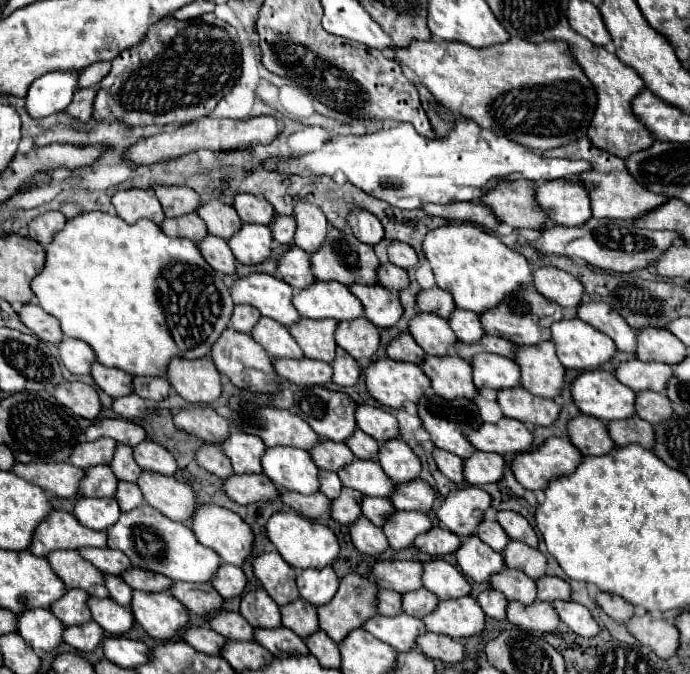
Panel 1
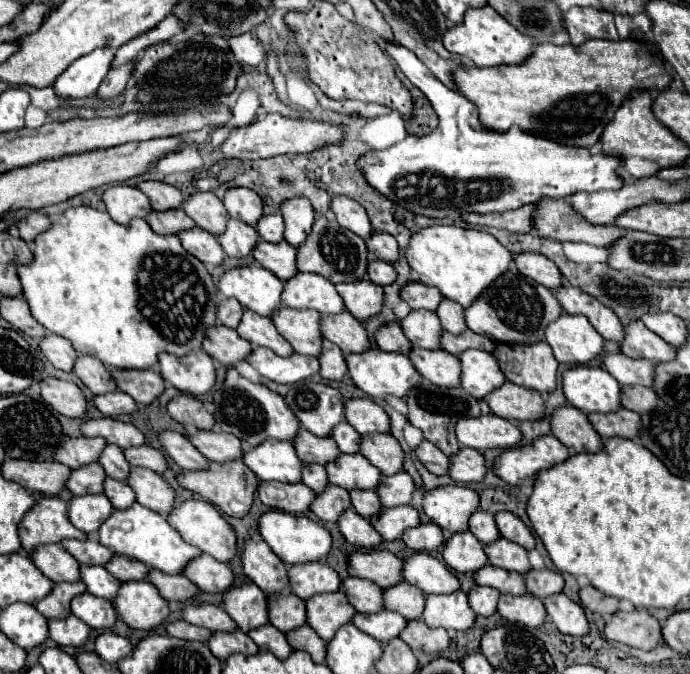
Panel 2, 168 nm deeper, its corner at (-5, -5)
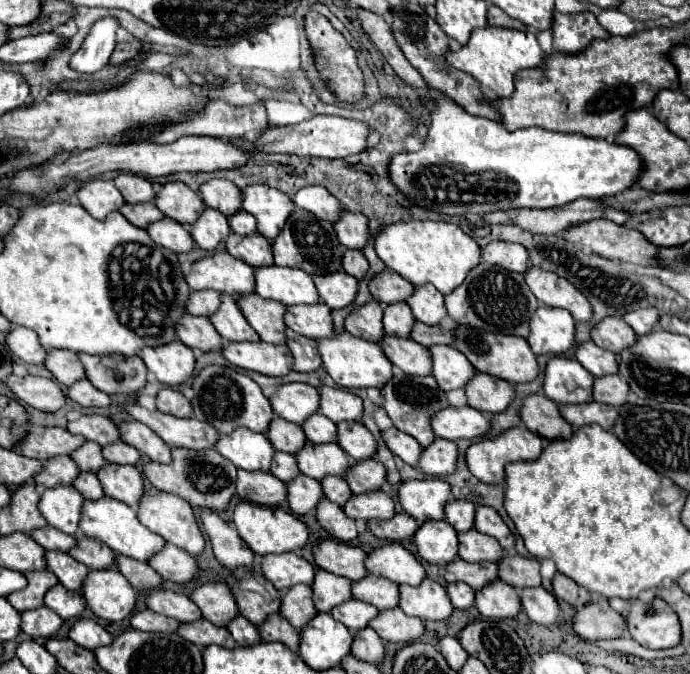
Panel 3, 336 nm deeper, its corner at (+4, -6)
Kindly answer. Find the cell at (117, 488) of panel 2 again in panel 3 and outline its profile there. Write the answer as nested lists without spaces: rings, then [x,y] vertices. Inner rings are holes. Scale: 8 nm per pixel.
[[[79,473],[79,477],[75,479],[75,485],[73,485],[73,487],[75,487],[85,499],[97,501],[97,499],[105,497],[103,487],[101,487],[97,475],[93,475],[93,473]]]

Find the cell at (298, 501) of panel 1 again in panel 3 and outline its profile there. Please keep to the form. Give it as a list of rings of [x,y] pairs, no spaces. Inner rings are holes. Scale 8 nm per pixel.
[[[237,471],[237,493],[241,499],[265,507],[281,507],[287,501],[287,485],[263,471]]]

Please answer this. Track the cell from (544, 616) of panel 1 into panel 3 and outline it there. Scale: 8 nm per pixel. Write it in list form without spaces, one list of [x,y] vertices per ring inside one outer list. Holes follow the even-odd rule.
[[[495,581],[475,593],[475,607],[481,615],[493,619],[513,619],[521,613],[519,593],[515,587]]]

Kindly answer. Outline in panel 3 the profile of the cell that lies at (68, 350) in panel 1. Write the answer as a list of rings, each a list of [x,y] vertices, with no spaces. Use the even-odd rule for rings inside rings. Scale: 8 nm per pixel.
[[[15,325],[7,333],[7,345],[17,357],[21,357],[25,363],[31,363],[31,365],[41,365],[43,359],[47,357],[47,351],[39,343],[39,337],[35,335],[35,331],[27,327]]]

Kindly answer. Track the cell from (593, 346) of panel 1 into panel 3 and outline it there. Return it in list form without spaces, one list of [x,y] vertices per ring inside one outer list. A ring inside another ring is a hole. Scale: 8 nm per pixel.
[[[539,307],[535,311],[535,315],[529,321],[531,333],[527,337],[527,343],[531,345],[535,355],[565,355],[573,345],[575,345],[575,321],[571,319],[571,315],[563,309],[553,309],[553,307]]]

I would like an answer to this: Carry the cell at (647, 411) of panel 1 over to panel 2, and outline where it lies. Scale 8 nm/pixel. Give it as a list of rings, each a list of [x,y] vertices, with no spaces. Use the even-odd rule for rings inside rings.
[[[622,386],[620,404],[628,410],[642,414],[644,410],[652,410],[656,406],[656,392],[648,386]]]

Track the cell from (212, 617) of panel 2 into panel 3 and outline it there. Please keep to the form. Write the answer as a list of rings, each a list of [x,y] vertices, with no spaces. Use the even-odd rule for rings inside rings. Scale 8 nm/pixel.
[[[151,591],[147,597],[147,605],[151,611],[157,611],[165,617],[173,617],[181,623],[191,623],[197,621],[199,617],[203,619],[199,607],[195,607],[195,603],[191,603],[189,597],[173,593],[173,591]]]

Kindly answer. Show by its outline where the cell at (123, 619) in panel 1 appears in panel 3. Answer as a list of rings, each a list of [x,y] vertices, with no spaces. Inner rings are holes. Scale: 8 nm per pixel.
[[[57,585],[47,591],[45,605],[53,609],[61,619],[79,619],[87,607],[81,593],[67,591],[63,585]]]

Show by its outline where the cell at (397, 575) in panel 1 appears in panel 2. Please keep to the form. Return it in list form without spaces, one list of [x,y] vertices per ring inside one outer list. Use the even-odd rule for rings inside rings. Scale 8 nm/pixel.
[[[356,550],[348,558],[348,574],[356,578],[366,578],[378,584],[380,588],[394,586],[396,582],[402,582],[400,578],[400,566],[402,560],[398,560],[388,550]]]

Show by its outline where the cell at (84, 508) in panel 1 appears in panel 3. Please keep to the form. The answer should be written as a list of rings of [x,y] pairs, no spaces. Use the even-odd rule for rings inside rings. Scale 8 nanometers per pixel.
[[[53,487],[41,493],[39,511],[51,527],[75,535],[79,529],[83,503],[83,495],[79,495],[75,487]]]

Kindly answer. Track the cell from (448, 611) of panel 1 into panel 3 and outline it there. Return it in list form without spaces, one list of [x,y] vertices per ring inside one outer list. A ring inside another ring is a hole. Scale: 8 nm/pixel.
[[[425,579],[419,587],[399,585],[399,591],[401,591],[399,607],[407,615],[429,621],[447,621],[453,613],[451,599],[447,599],[445,587],[431,579]]]

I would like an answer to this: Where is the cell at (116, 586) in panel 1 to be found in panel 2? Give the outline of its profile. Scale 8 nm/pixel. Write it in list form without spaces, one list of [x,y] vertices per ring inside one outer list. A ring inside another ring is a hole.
[[[80,566],[80,578],[86,584],[86,590],[94,596],[112,600],[116,590],[120,588],[120,582],[108,574],[106,568],[102,566]]]

